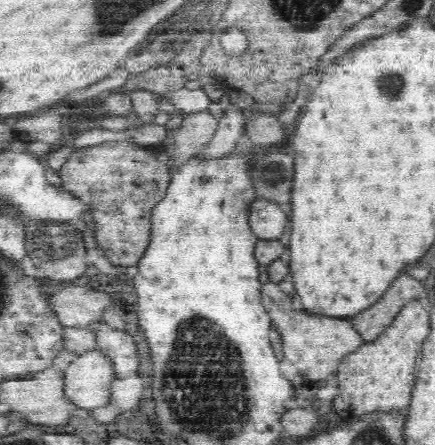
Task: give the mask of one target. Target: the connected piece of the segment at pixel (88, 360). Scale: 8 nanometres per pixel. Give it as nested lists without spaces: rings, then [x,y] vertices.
[[[95,348],[81,354],[65,371],[67,398],[83,409],[99,408],[111,401],[111,385],[117,379],[109,352]]]

